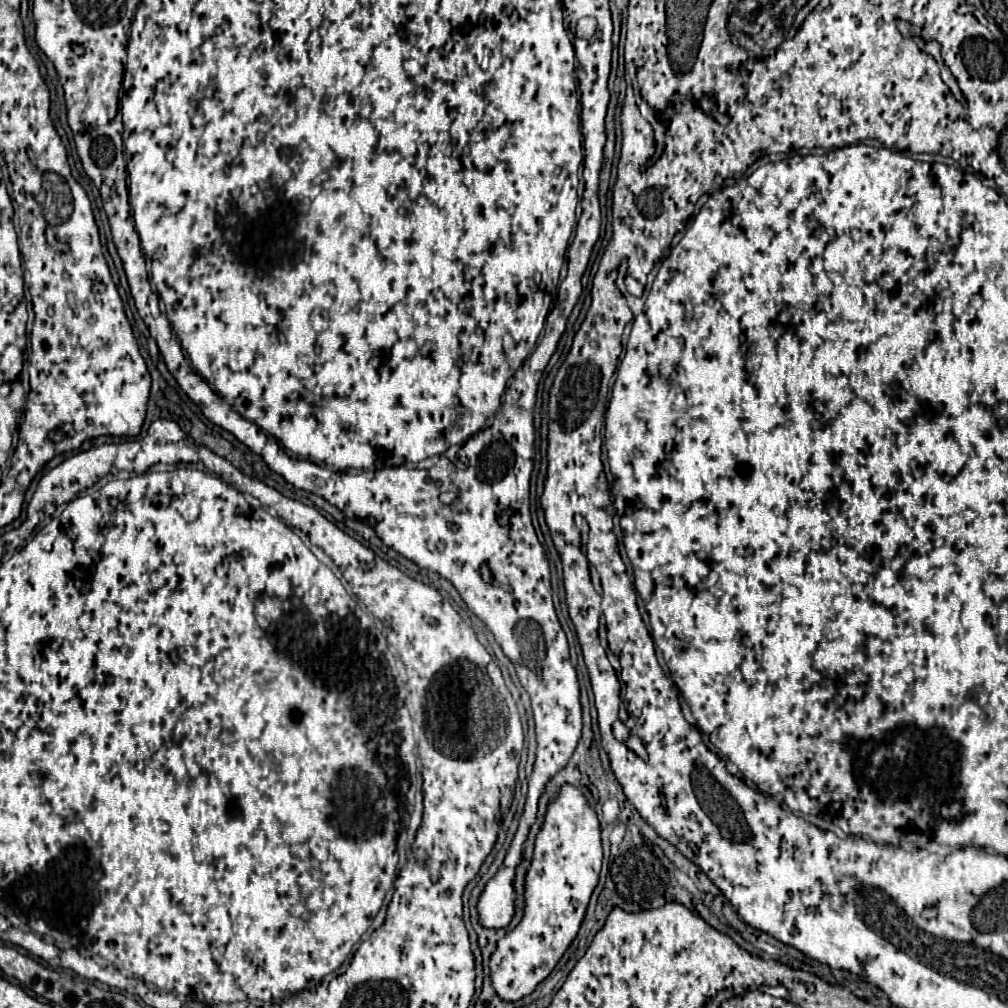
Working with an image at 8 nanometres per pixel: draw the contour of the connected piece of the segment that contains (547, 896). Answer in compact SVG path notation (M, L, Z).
M564 783L556 797L548 803L542 827L536 835L532 867L524 877L524 915L516 929L508 931L496 945L496 951L490 955L490 981L496 995L502 1001L518 1001L530 995L540 981L544 981L556 963L562 959L570 943L576 939L580 923L584 919L590 895L598 885L602 865L601 827L596 817L596 811L586 801L584 793L572 783Z

